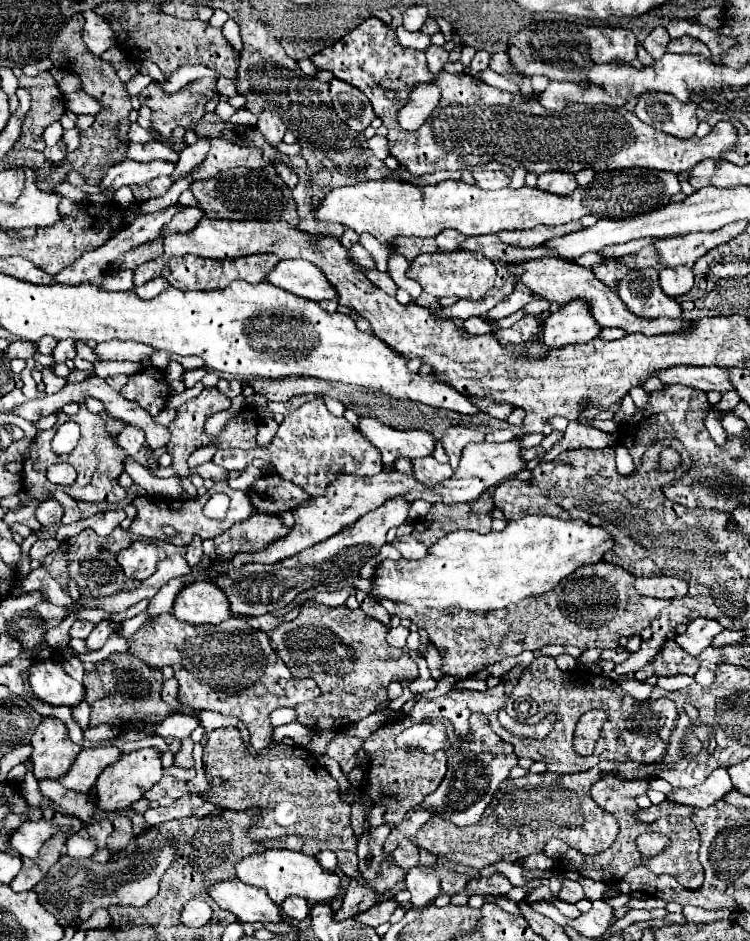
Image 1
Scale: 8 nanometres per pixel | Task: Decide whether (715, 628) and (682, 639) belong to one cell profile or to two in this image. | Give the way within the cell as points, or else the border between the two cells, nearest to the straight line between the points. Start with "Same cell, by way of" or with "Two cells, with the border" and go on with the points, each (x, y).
Same cell, by way of (686, 641)

